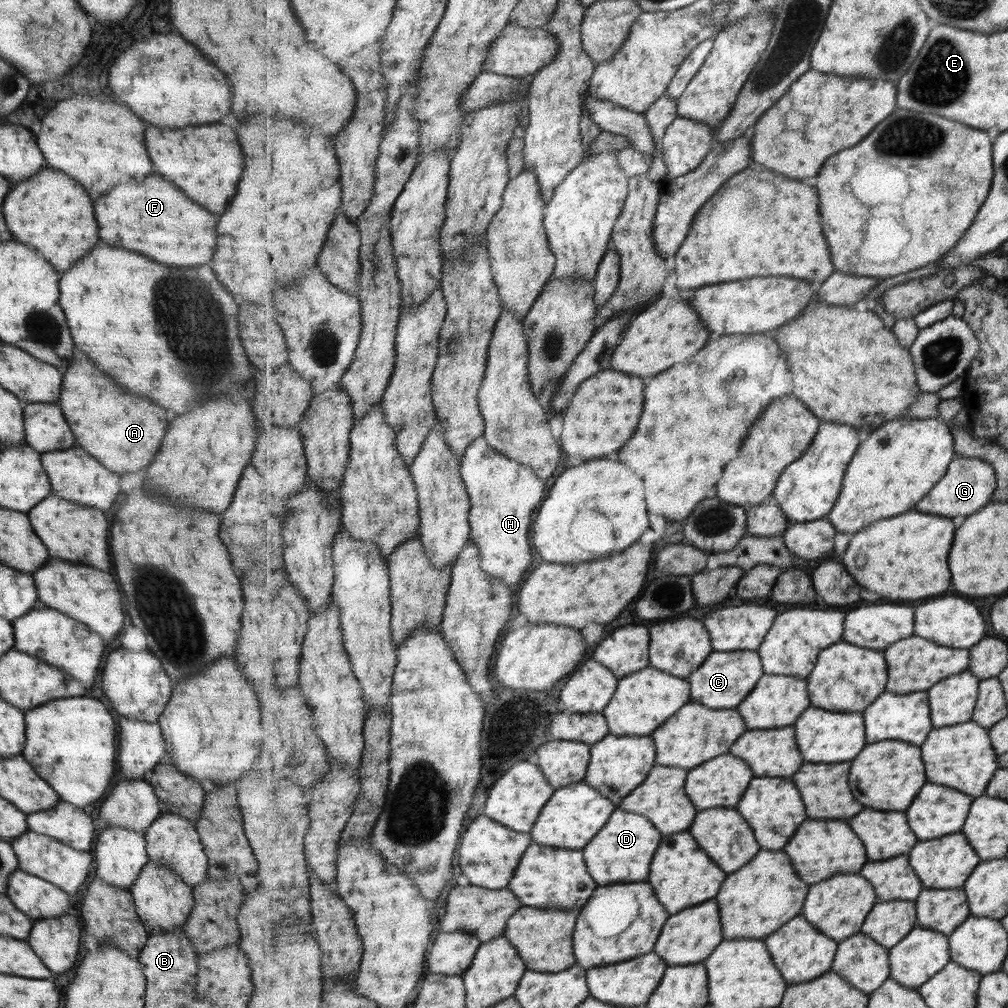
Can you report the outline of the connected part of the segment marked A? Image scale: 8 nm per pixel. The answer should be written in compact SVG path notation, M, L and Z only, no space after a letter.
M73 360L73 364L65 370L59 406L61 406L63 418L71 422L69 430L75 436L75 444L87 454L91 454L103 468L107 468L114 474L135 473L145 468L151 462L151 458L157 454L161 438L165 436L165 430L167 430L167 416L159 406L151 404L147 398L123 394L121 388L117 388L111 380L107 380L91 362Z

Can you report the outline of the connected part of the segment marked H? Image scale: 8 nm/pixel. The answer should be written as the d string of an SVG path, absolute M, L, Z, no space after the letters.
M484 436L473 441L461 459L461 475L465 481L472 509L471 539L480 548L484 571L515 588L531 566L531 520L542 504L547 484L539 475L520 462L515 462L489 446Z

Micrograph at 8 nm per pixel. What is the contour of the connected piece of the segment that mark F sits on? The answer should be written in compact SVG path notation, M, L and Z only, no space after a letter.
M147 176L141 182L121 182L109 194L93 202L99 238L109 246L139 252L165 266L199 266L215 250L215 218L189 202L175 186L159 176Z

